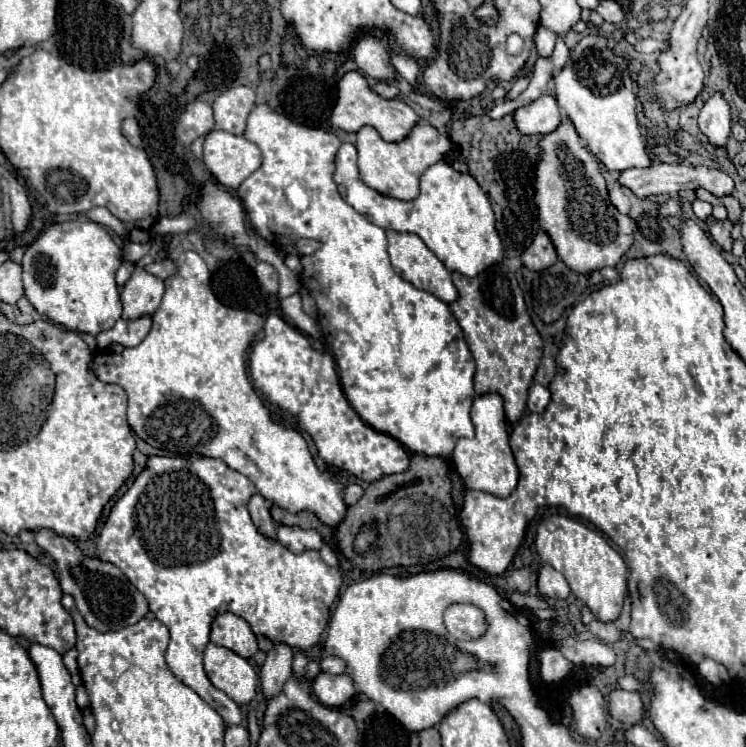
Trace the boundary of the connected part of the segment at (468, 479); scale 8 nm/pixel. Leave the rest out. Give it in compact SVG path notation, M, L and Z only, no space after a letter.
M498 394L478 396L472 404L472 422L476 426L476 436L458 440L454 450L454 468L460 474L462 484L466 488L506 498L518 484L518 468L508 446L508 428L502 398Z

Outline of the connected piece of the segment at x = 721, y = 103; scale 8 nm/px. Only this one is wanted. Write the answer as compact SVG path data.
M714 94L702 108L698 116L698 126L708 142L716 148L726 148L730 136L730 106L722 94Z

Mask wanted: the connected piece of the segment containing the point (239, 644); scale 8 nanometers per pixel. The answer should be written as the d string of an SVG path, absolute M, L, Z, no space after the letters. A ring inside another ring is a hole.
M232 612L218 614L212 620L210 642L214 642L216 646L224 646L242 658L252 658L258 652L258 642L248 628L248 622Z

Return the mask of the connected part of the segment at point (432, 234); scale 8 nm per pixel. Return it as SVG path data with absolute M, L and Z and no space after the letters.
M342 144L338 150L334 178L338 184L346 186L346 202L354 206L356 212L366 216L368 222L382 230L418 234L450 272L460 272L474 278L488 266L504 262L506 258L502 240L496 232L496 218L490 198L470 174L456 172L446 162L436 162L424 172L420 178L420 196L412 202L402 202L368 188L358 176L354 144Z

